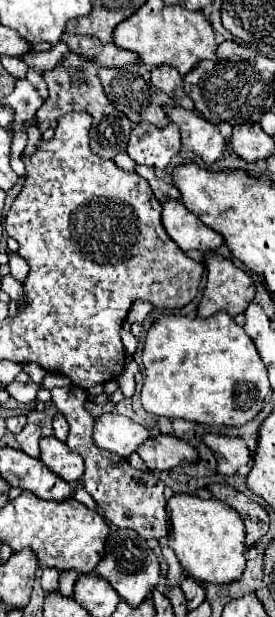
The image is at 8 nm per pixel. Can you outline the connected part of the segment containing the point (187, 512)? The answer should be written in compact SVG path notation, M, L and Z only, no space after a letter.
M176 493L168 499L170 513L170 549L174 549L180 565L196 579L210 583L230 583L244 573L244 523L232 507L218 499L200 499Z

